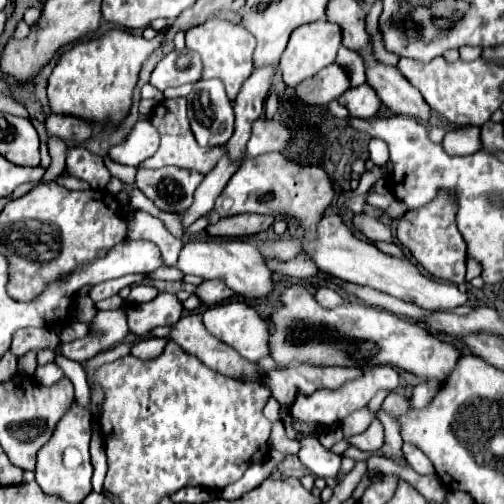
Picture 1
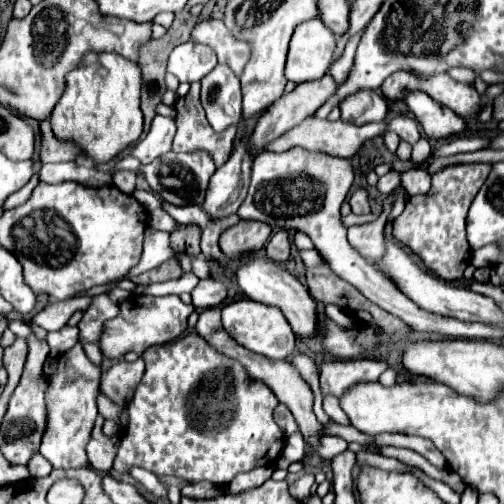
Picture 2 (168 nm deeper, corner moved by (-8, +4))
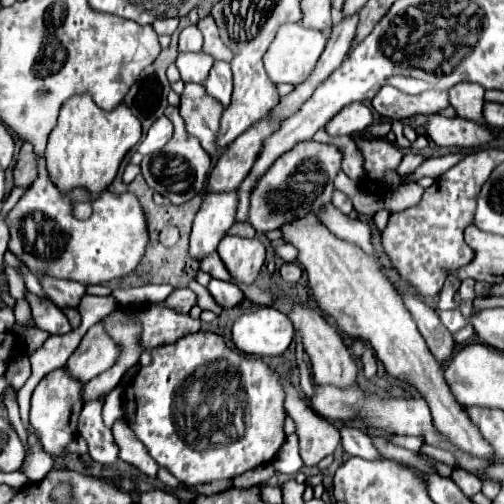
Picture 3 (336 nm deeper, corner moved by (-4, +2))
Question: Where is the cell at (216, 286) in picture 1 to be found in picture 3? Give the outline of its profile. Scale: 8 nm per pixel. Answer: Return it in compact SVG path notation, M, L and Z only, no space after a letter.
M182 288L182 290L176 290L174 294L170 294L166 298L166 304L172 306L176 312L180 314L188 314L192 306L196 306L198 302L198 296L190 290L190 288Z

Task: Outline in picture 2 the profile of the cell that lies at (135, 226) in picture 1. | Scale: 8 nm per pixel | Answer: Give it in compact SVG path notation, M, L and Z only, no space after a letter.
M134 190L134 196L140 200L140 204L144 204L148 210L154 210L160 206L158 198L152 194L152 192L146 192L146 190Z

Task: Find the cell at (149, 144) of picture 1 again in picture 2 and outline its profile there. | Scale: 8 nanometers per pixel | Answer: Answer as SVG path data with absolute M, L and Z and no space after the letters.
M156 116L146 138L134 144L132 156L136 156L142 164L150 164L154 158L162 156L172 148L174 134L176 134L176 122L166 116Z

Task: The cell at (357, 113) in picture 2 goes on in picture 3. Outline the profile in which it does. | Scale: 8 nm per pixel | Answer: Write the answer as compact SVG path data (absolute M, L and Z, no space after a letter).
M354 102L344 106L340 114L336 114L328 124L326 132L330 136L350 136L354 132L362 132L372 124L372 108L364 102Z

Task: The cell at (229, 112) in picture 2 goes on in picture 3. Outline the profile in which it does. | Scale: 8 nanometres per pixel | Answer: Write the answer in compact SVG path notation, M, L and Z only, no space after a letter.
M214 62L208 78L204 80L206 94L218 100L224 108L228 108L232 96L232 70L228 62Z

